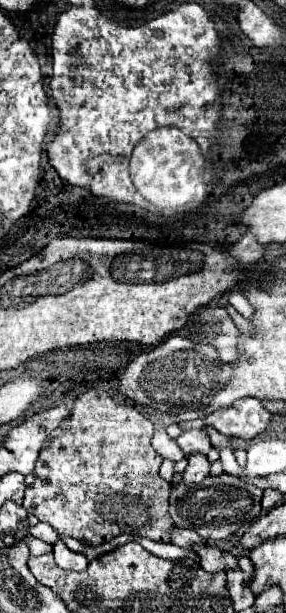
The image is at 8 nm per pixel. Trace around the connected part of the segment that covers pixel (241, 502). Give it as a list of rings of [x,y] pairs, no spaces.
[[[208,476],[200,484],[188,486],[184,482],[176,484],[170,492],[170,516],[178,528],[190,528],[206,540],[224,540],[238,532],[242,526],[252,524],[260,514],[262,490],[254,484],[232,476]]]

